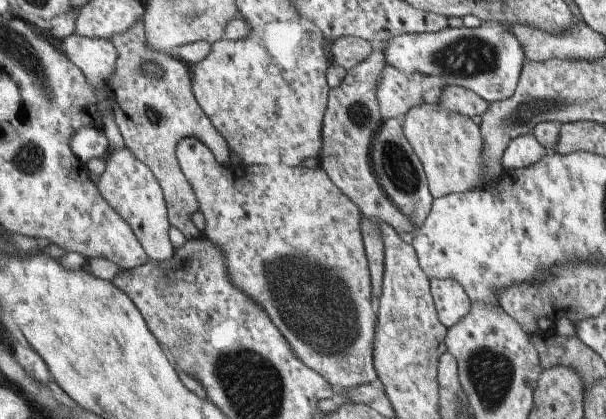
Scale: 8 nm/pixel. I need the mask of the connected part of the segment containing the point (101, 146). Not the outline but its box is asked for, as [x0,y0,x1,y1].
[68,126,109,163]

